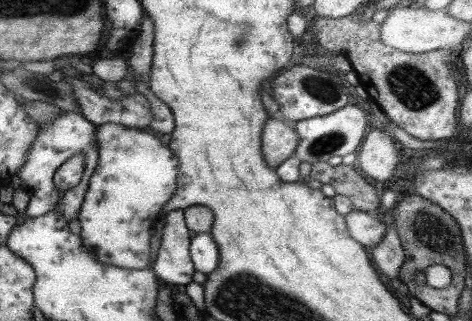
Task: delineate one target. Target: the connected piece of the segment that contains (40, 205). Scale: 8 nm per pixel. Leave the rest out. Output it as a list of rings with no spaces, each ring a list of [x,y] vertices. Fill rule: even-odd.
[[[63,112],[55,120],[41,123],[39,133],[37,133],[37,137],[35,137],[35,140],[29,147],[26,162],[16,172],[16,176],[22,180],[21,187],[29,195],[25,217],[36,217],[46,212],[59,211],[68,222],[77,218],[77,213],[87,190],[89,177],[96,165],[97,151],[94,138],[95,125],[84,120],[79,112]],[[75,154],[82,154],[84,158],[80,181],[71,190],[58,194],[52,183],[53,173],[61,164]]]

